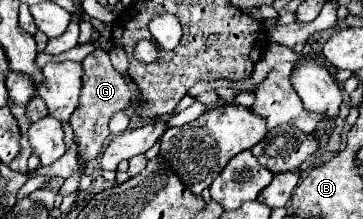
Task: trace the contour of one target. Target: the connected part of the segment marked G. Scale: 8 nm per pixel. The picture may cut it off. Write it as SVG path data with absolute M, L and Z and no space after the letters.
M101 48L83 60L83 70L85 76L83 76L83 90L81 90L81 106L73 112L69 124L73 126L73 132L79 140L79 152L83 154L83 160L89 162L95 156L99 156L103 142L109 136L107 124L111 116L119 110L129 110L133 106L133 100L137 100L137 86L113 68L109 54Z

